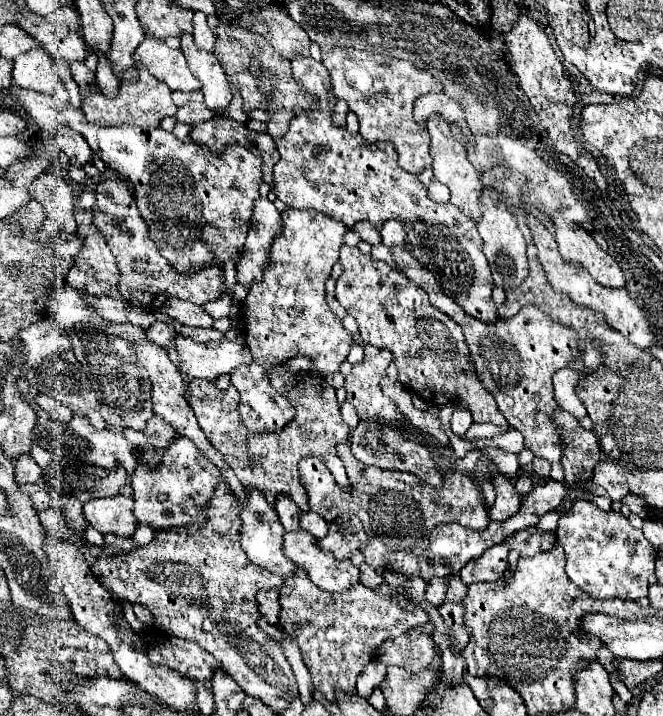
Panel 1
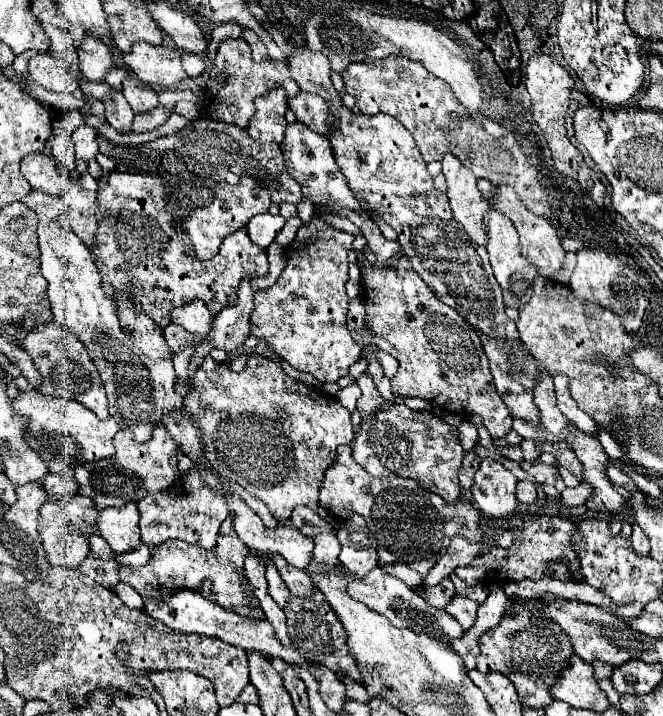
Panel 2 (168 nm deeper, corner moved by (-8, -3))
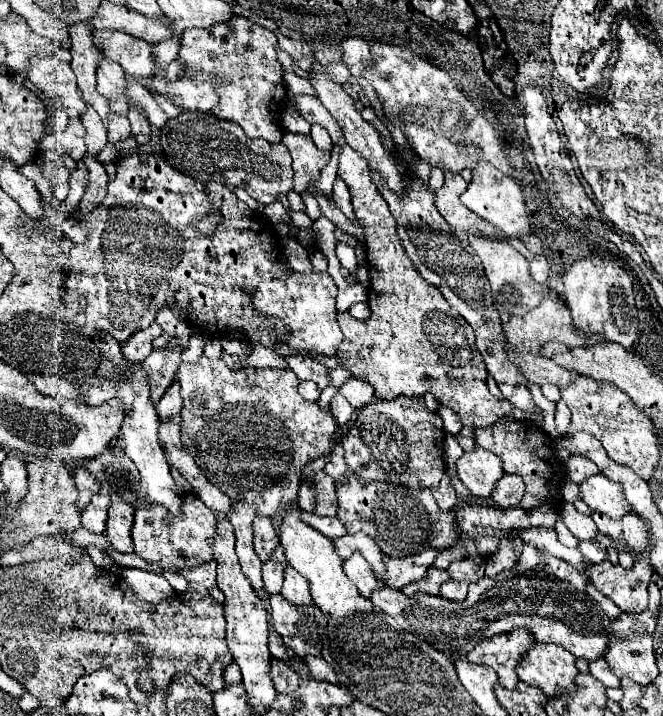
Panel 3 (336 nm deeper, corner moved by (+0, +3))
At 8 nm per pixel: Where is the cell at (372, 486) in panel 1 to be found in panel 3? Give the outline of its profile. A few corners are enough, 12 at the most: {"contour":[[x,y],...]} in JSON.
{"contour":[[337,443],[325,465],[337,517],[387,557],[447,549],[453,511],[429,489],[357,477]]}

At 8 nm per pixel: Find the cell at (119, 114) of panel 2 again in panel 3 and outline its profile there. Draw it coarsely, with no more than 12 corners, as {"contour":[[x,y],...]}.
{"contour":[[109,113],[109,147],[117,147],[131,133],[125,115]]}

